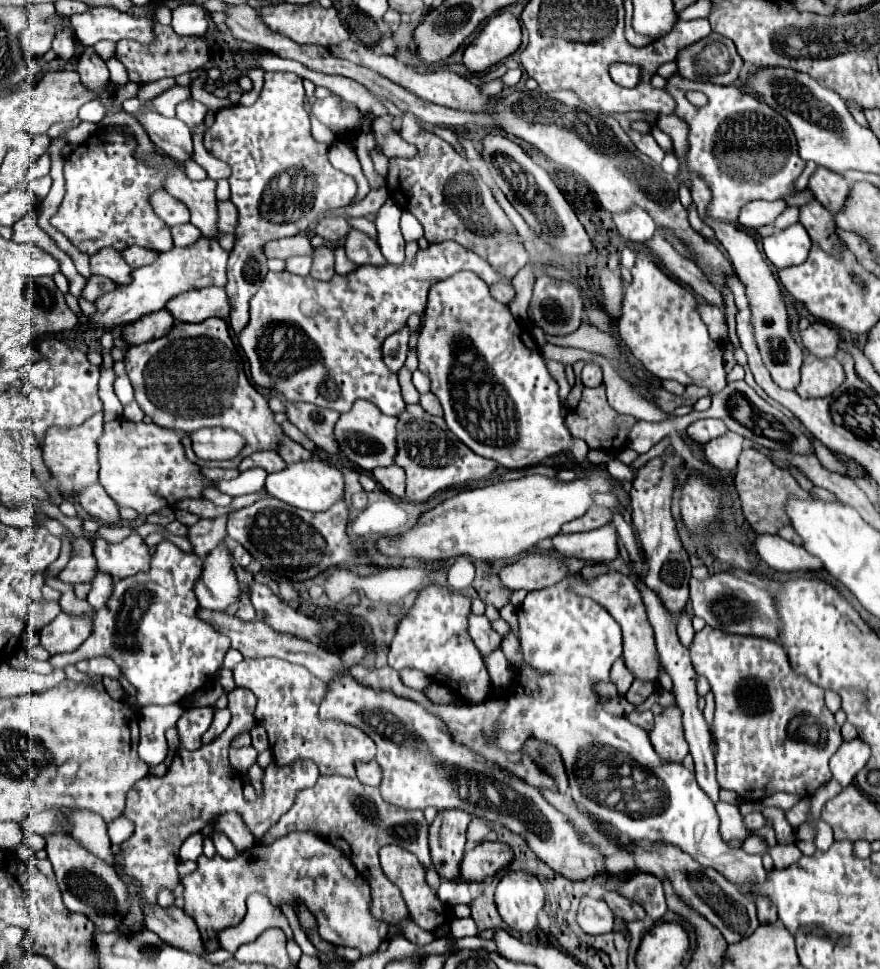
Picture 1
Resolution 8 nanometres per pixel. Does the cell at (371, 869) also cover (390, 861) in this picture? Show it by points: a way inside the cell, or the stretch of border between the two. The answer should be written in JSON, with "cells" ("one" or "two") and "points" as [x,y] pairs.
{"cells":"two","points":[[410,912],[399,888],[383,872],[378,849],[389,844],[402,846],[412,851],[419,859],[419,862],[426,867]]}

